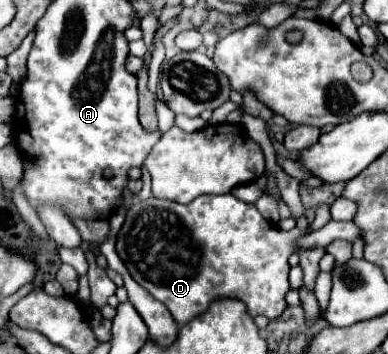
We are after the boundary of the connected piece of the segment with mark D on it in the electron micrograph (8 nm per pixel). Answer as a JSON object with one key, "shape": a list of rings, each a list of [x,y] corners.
{"shape":[[[231,193],[225,195],[201,195],[187,205],[167,199],[137,201],[127,211],[127,219],[117,233],[117,253],[131,277],[147,289],[157,301],[161,301],[179,325],[189,323],[197,315],[205,313],[217,299],[239,299],[245,303],[251,317],[265,315],[277,319],[287,303],[285,293],[289,291],[289,255],[295,253],[295,241],[305,235],[297,227],[281,231],[271,227],[255,205],[237,199]]]}

